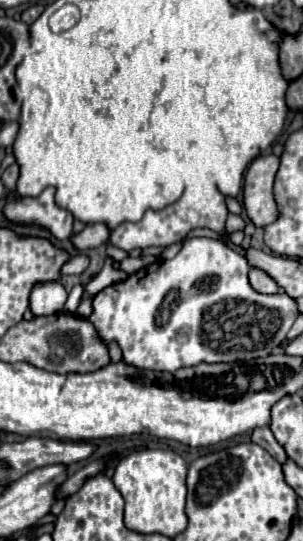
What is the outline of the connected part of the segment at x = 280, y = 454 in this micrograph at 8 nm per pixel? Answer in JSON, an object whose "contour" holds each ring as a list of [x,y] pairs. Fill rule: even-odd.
{"contour":[[[256,428],[256,430],[252,432],[252,442],[258,444],[258,446],[262,446],[264,450],[268,450],[278,462],[284,462],[284,460],[286,460],[286,452],[284,452],[284,448],[274,440],[270,428]]]}

